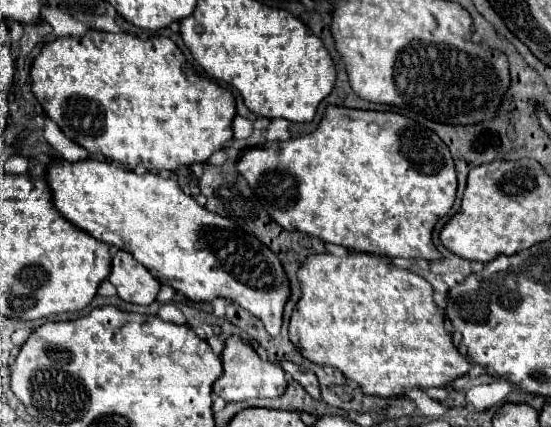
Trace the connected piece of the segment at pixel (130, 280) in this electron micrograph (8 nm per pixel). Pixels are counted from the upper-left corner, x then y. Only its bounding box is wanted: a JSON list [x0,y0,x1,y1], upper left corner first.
[108,249,160,305]

